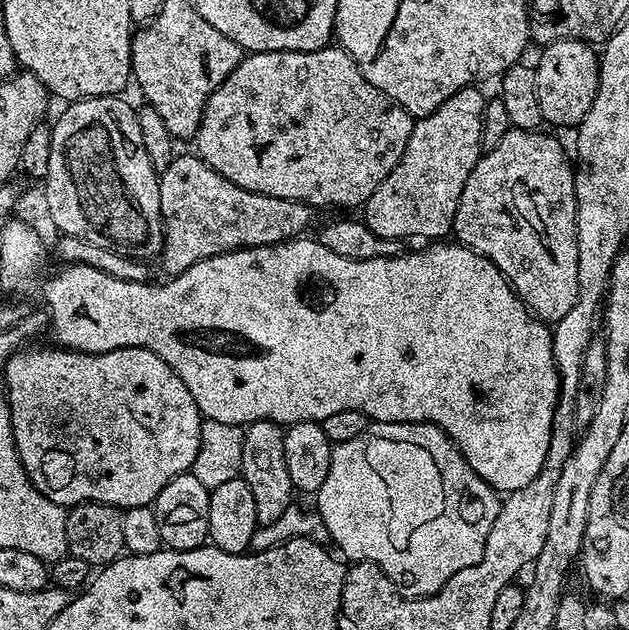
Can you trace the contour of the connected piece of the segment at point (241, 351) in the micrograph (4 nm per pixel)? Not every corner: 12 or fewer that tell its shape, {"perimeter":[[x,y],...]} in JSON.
{"perimeter":[[315,237],[161,286],[65,265],[61,347],[218,424],[429,422],[546,460],[552,331],[468,246]]}

